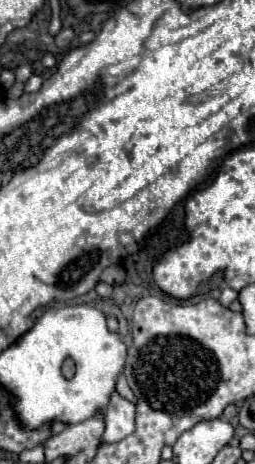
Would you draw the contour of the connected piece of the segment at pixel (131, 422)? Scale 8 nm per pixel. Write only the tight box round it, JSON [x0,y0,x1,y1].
[101,392,135,444]

